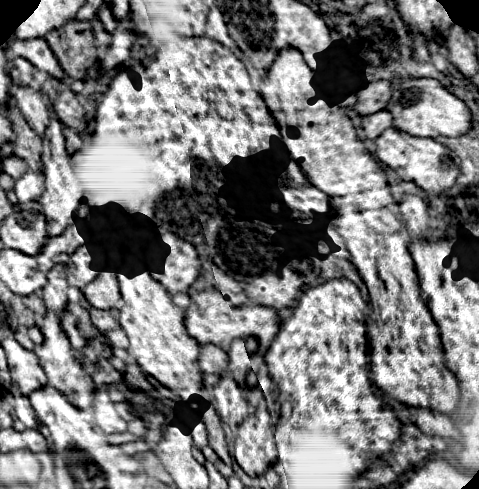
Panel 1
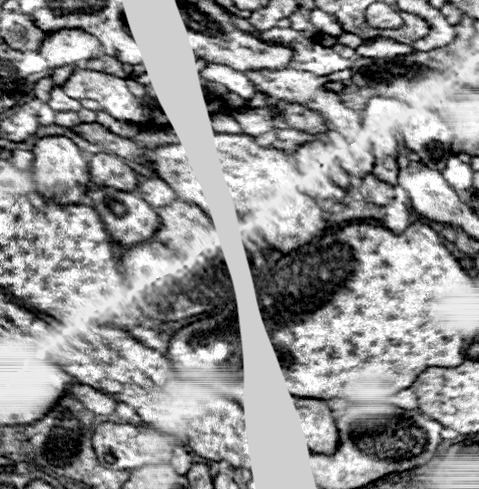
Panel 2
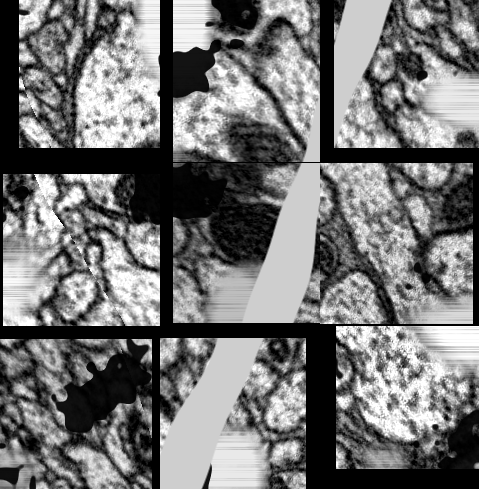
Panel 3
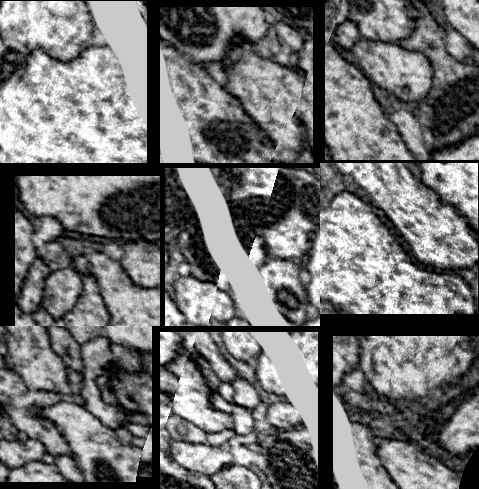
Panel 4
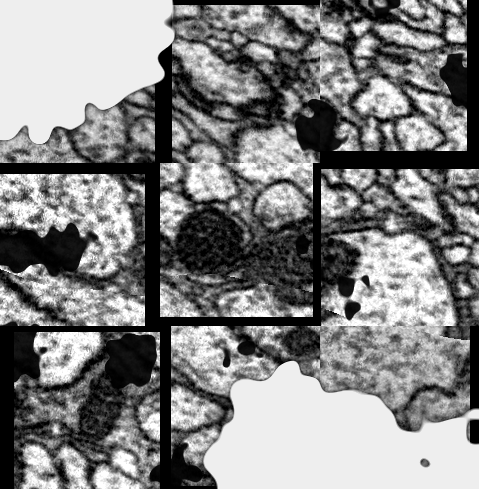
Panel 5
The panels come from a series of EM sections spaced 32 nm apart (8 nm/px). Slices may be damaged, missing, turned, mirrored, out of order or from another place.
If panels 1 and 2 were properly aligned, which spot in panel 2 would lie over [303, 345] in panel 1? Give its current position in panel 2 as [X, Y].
[77, 247]

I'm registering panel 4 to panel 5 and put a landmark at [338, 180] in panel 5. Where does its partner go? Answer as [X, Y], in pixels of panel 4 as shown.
[86, 286]

